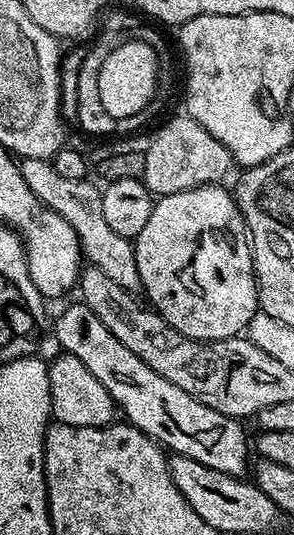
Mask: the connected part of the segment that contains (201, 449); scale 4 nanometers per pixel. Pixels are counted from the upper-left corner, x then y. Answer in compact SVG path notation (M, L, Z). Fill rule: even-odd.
M76 299L73 305L66 306L57 315L56 341L63 352L82 359L82 363L90 367L94 379L110 391L117 410L128 416L125 417L127 424L147 433L165 450L181 457L198 459L198 463L214 471L235 477L244 477L249 472L250 437L248 441L240 426L243 424L235 417L222 415L222 411L214 411L214 407L206 407L206 403L198 403L194 395L186 395L182 387L174 387L170 379L162 379L162 375L142 363L130 347L114 339L110 327L106 327L106 323L102 323L102 319L98 319L83 300Z

